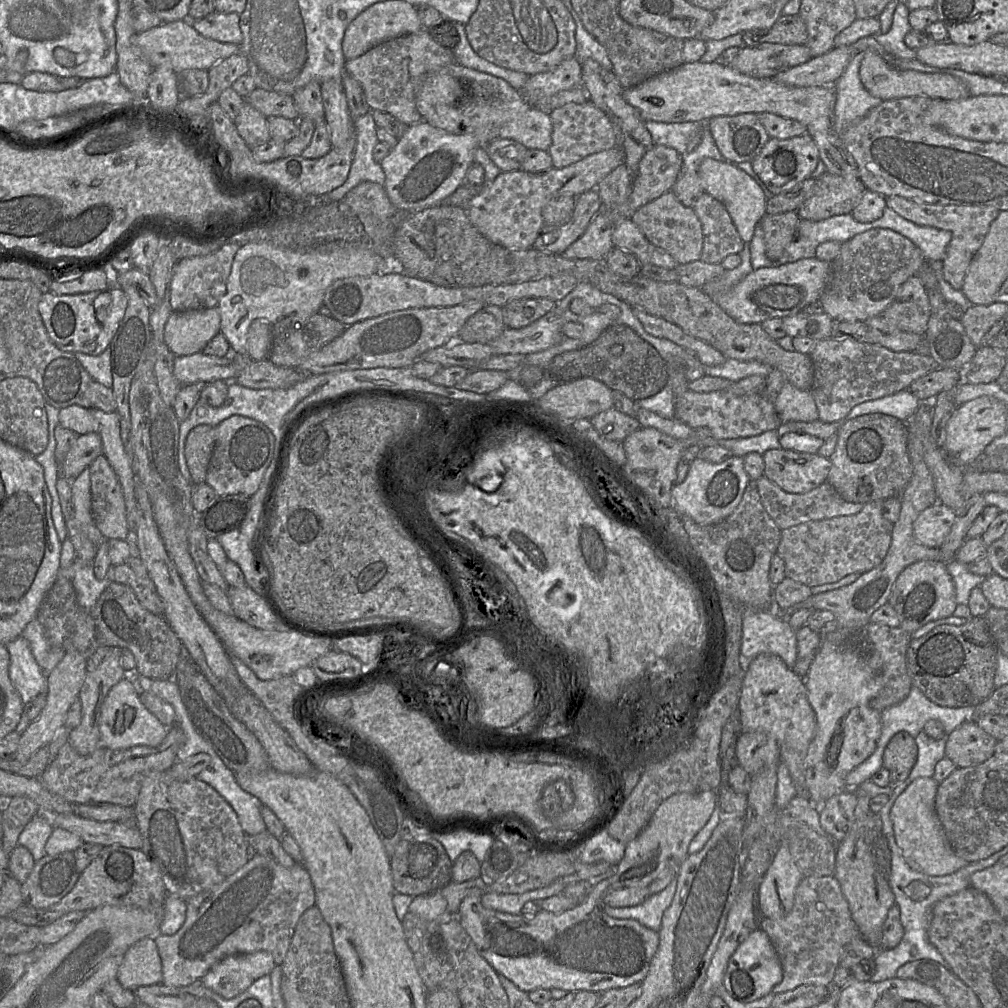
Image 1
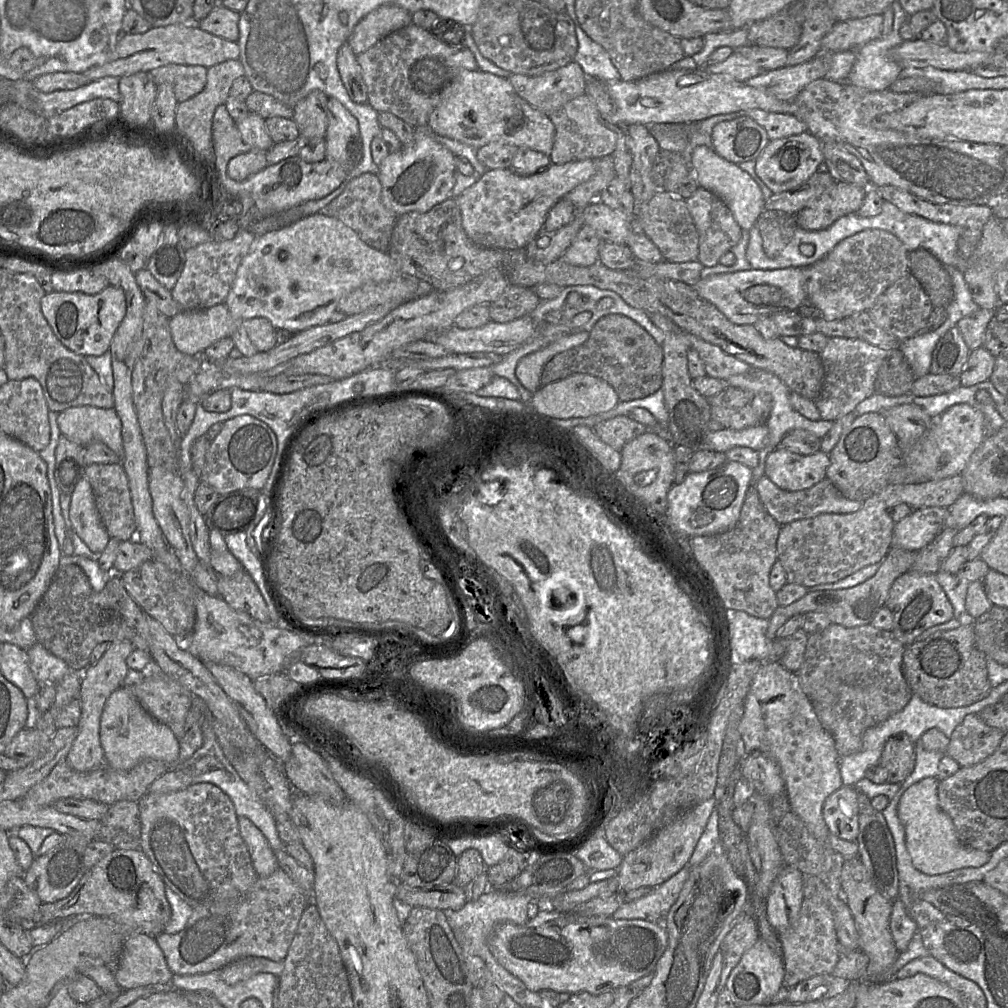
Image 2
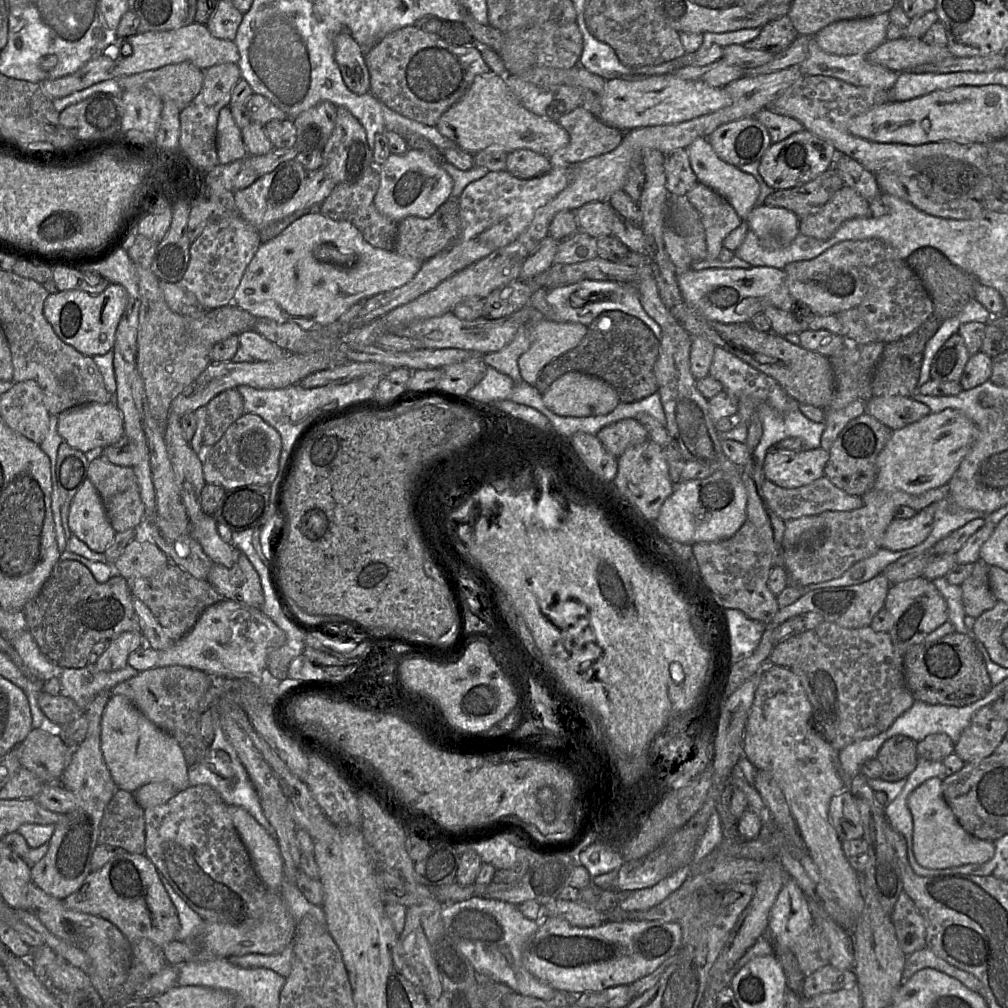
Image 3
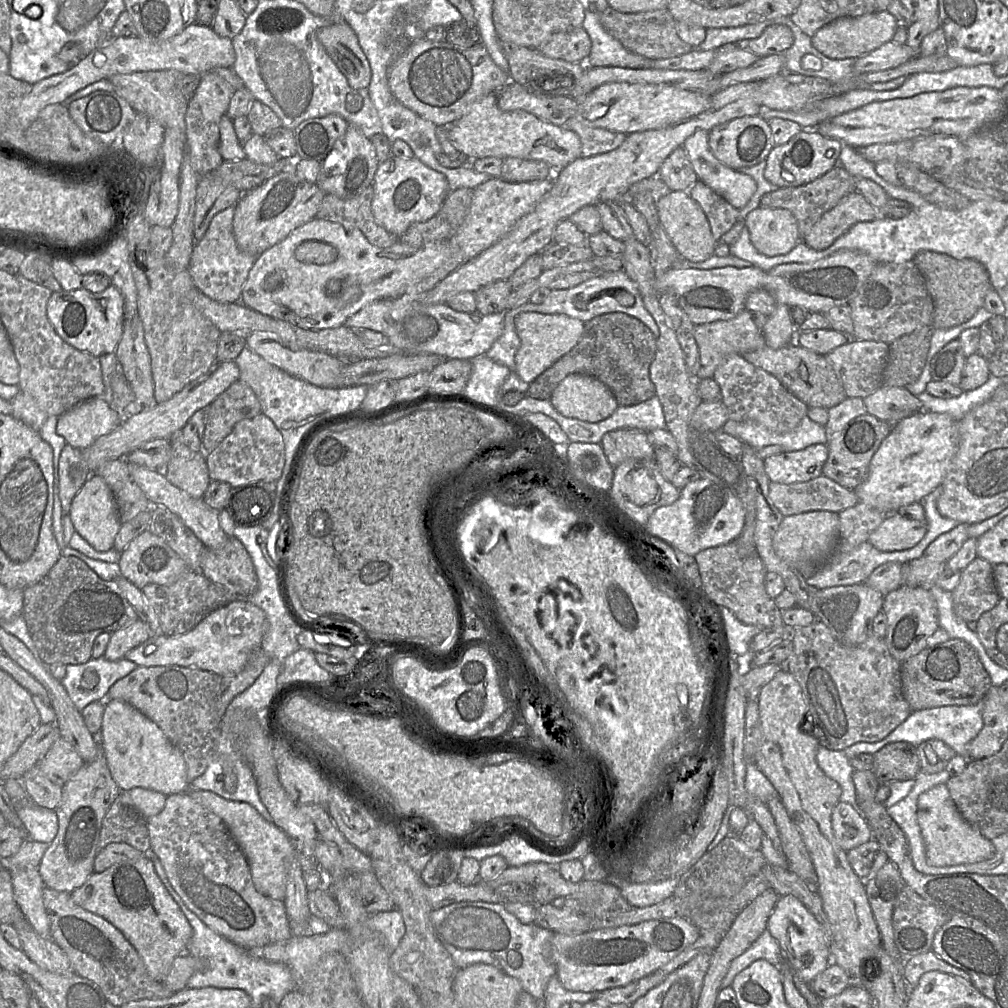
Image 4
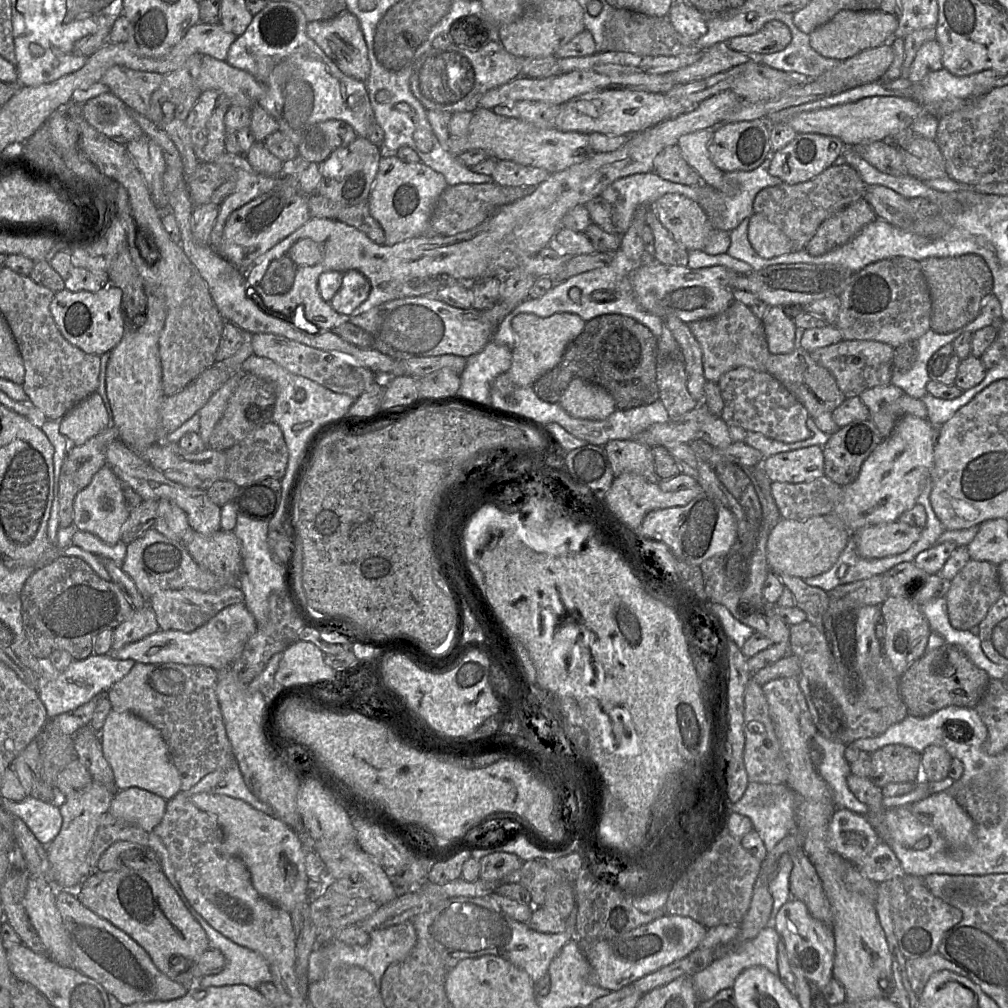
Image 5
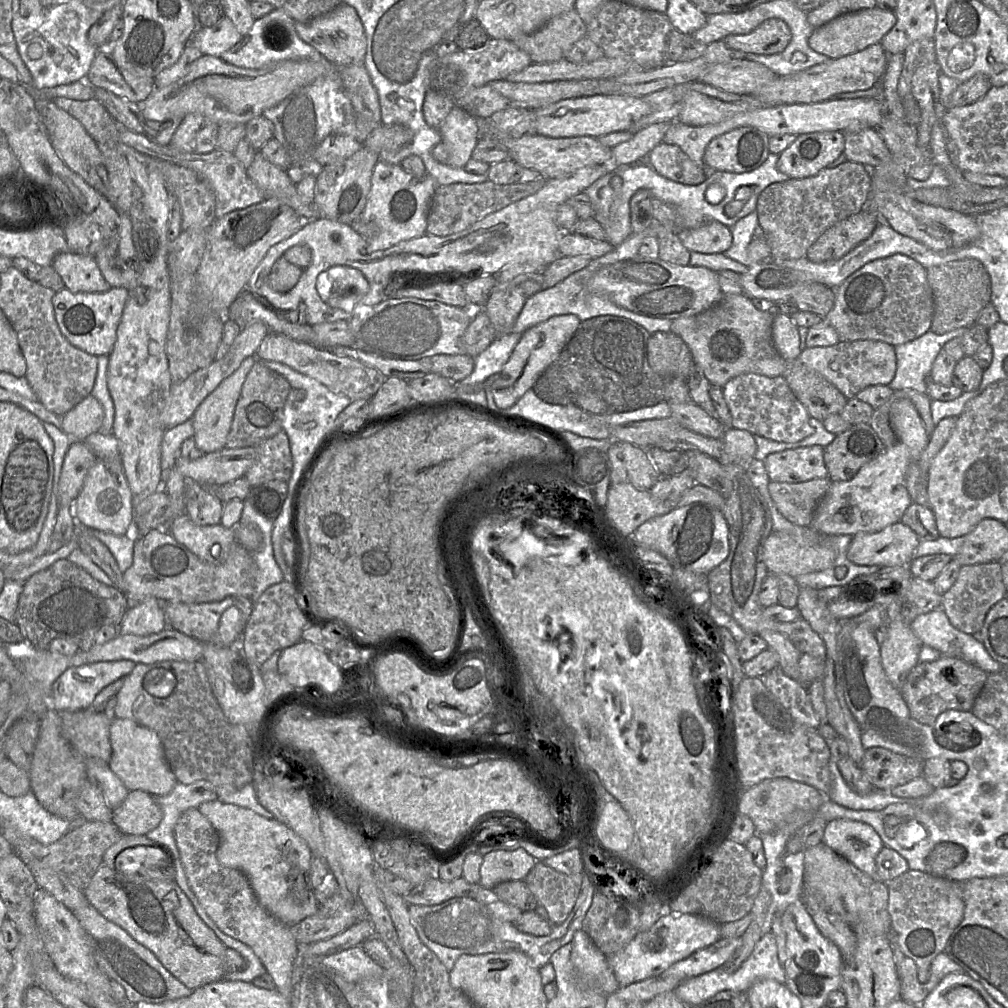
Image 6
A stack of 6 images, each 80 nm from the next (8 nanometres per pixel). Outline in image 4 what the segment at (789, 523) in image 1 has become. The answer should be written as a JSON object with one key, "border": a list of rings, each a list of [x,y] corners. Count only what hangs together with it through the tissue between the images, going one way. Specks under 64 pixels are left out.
{"border":[[[824,475],[800,483],[770,482],[769,497],[783,516],[811,511],[839,513],[859,502],[854,490],[845,488]]]}

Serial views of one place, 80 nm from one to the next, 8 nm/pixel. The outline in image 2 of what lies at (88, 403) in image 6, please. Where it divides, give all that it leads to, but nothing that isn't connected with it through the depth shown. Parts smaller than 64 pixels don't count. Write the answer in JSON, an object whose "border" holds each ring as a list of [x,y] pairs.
{"border":[[[78,406],[58,414],[58,426],[62,435],[71,441],[86,446],[100,441],[113,450],[122,460],[124,448],[122,423],[113,408]]]}

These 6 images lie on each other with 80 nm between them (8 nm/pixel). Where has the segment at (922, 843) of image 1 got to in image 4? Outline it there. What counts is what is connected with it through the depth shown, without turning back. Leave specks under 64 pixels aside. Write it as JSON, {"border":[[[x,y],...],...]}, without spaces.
{"border":[[[945,784],[936,785],[919,796],[916,814],[930,865],[944,867],[970,864],[993,856],[991,840],[982,836],[962,817]]]}

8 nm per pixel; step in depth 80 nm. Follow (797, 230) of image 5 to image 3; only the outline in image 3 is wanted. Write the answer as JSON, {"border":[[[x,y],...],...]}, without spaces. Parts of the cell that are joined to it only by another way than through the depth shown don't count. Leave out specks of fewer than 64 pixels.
{"border":[[[831,167],[802,185],[776,190],[766,197],[764,205],[788,209],[802,219],[820,210],[844,185],[836,169]]]}

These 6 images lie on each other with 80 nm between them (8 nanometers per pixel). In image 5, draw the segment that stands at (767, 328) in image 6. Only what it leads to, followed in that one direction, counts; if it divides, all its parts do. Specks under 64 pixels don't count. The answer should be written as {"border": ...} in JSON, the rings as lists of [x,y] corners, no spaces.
{"border":[[[734,300],[723,312],[709,318],[688,323],[702,350],[704,376],[707,381],[718,383],[720,377],[737,367],[766,371],[770,356],[763,321],[756,317],[751,307]]]}

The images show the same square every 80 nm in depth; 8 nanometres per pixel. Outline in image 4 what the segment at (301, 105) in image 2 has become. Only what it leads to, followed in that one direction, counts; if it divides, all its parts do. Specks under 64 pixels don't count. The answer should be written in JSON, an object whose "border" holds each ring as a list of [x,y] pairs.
{"border":[[[337,114],[311,118],[293,131],[298,159],[323,159],[347,128],[347,121]]]}

